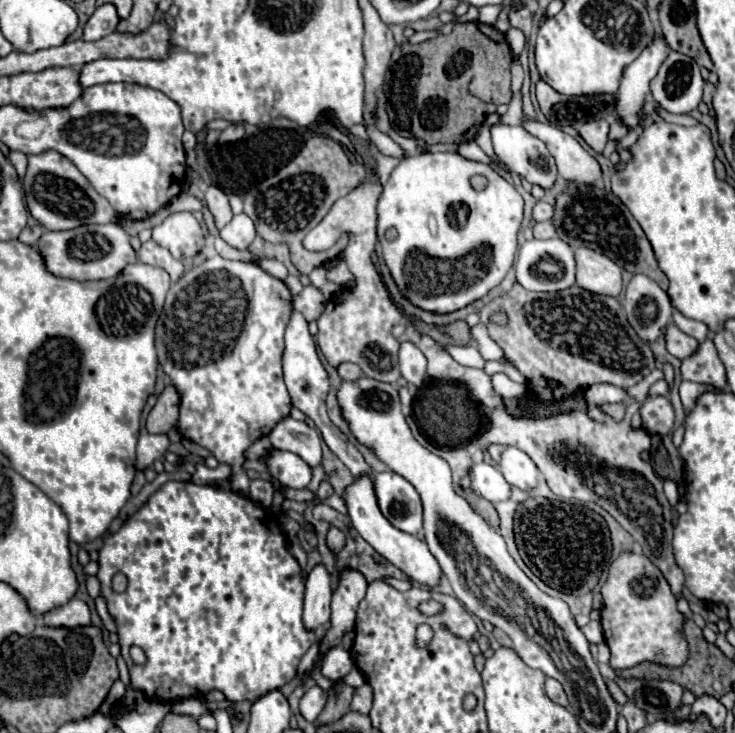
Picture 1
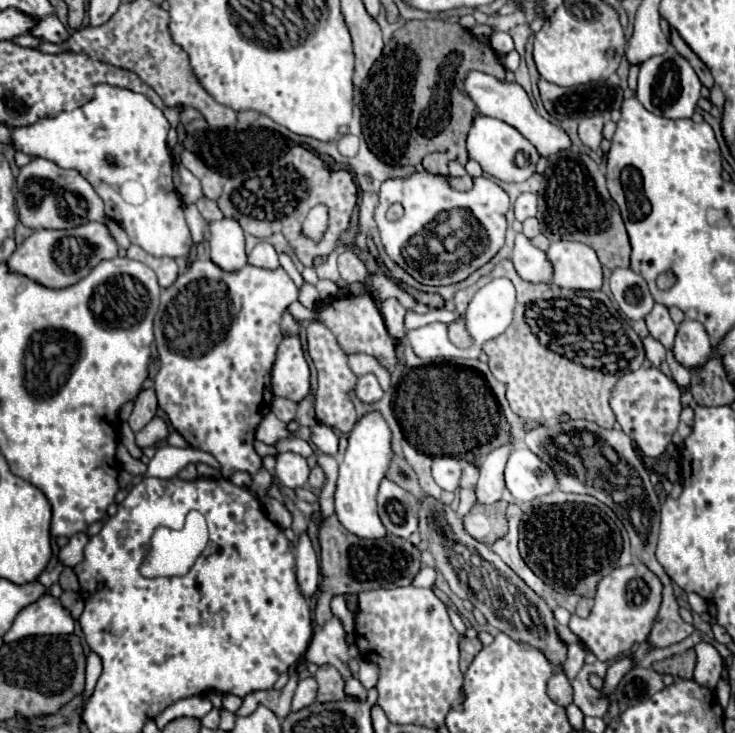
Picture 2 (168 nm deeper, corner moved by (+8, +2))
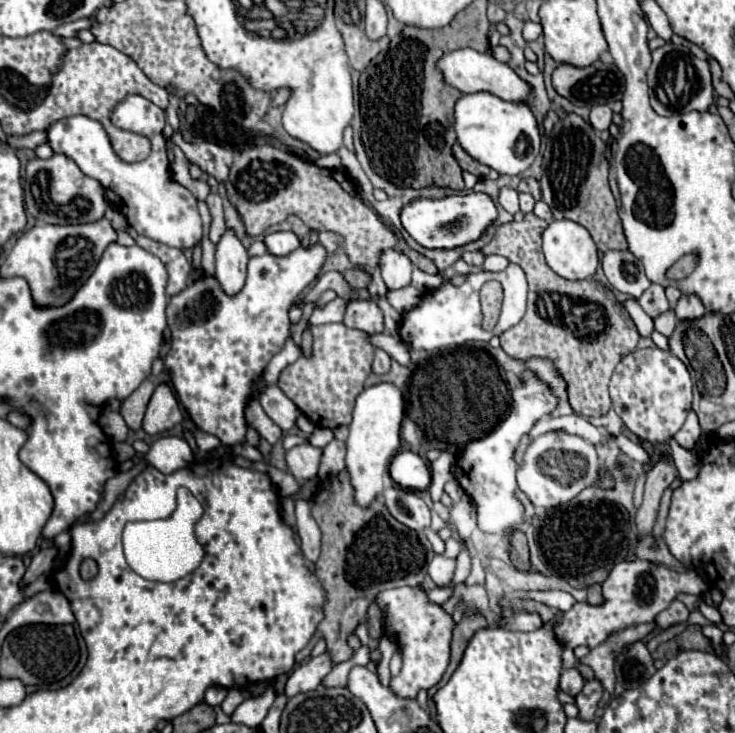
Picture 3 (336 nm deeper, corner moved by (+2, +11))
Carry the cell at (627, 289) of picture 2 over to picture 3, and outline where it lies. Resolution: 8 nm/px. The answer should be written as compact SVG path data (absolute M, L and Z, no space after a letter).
M606 251L602 269L612 287L634 299L650 287L650 279L646 277L642 263L630 251Z

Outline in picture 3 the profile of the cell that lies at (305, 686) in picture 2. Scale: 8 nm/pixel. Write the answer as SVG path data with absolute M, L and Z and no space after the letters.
M324 653L320 657L312 657L310 661L298 665L292 671L292 675L288 677L288 683L286 683L286 691L284 693L288 697L294 697L298 693L314 691L330 671L332 671L332 663L330 663L328 653Z

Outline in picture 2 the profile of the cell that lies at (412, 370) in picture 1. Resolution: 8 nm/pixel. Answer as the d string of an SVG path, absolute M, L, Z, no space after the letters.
M386 298L384 304L382 304L382 314L386 318L388 332L396 340L402 340L404 338L404 314L406 314L406 308L396 298Z

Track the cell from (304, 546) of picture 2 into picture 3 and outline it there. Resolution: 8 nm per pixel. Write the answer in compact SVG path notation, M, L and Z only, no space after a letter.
M296 501L296 527L298 527L304 557L308 561L316 563L318 555L320 555L320 529L318 529L306 501Z

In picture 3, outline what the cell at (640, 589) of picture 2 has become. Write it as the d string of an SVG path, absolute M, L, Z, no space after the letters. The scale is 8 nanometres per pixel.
M620 561L608 575L608 579L602 583L602 597L604 601L600 605L588 605L588 603L574 603L570 613L564 613L562 623L554 629L556 637L566 647L598 647L602 645L610 635L622 633L624 629L640 623L652 623L654 617L664 611L678 593L704 593L708 589L708 581L700 571L688 569L684 573L670 571L668 567L660 563L648 563L648 561Z

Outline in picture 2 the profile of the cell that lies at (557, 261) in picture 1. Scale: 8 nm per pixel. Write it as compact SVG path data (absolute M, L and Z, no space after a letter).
M516 236L516 246L512 252L512 262L516 272L530 282L550 282L552 266L548 266L546 252L532 246L532 242L524 236Z

